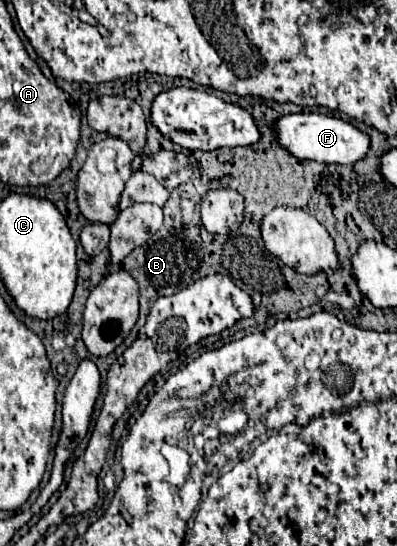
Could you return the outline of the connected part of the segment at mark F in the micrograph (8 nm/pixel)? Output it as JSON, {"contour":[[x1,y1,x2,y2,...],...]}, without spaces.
{"contour":[[288,114,278,118,274,132,284,148,300,160,316,160,322,164,356,164,370,152,370,136,352,122,328,114]]}

